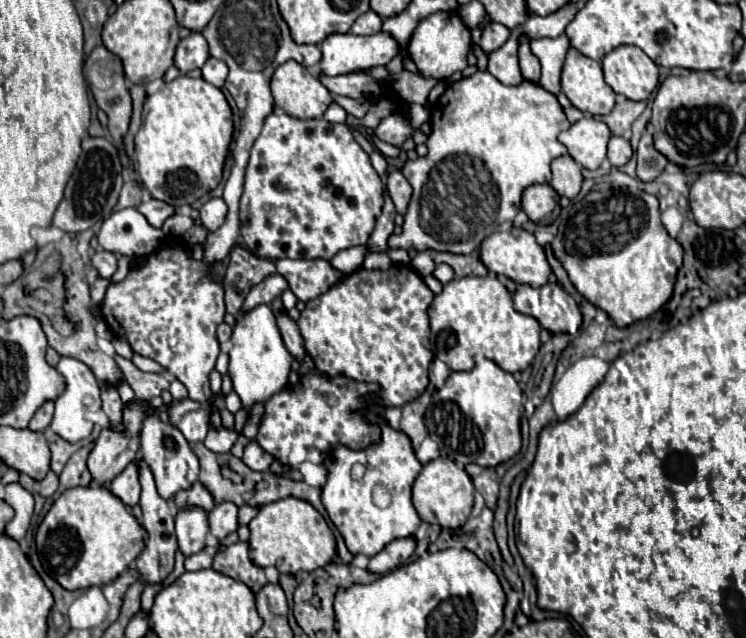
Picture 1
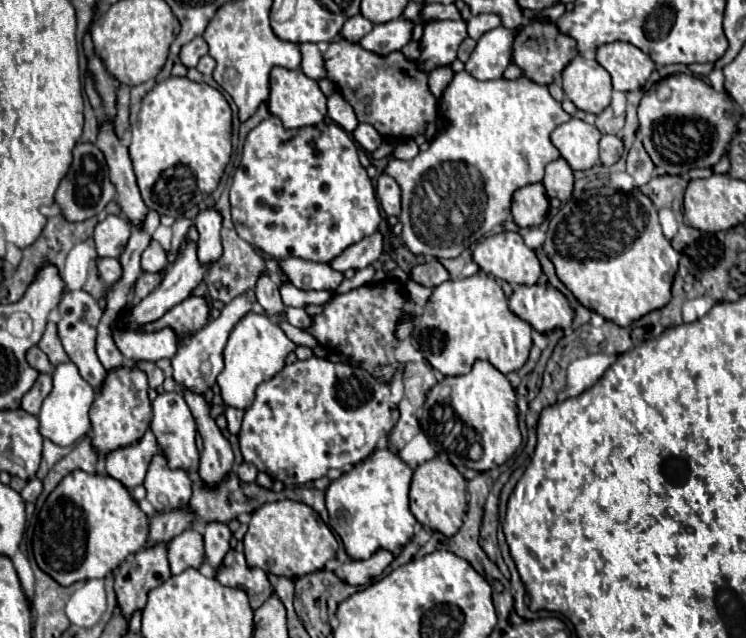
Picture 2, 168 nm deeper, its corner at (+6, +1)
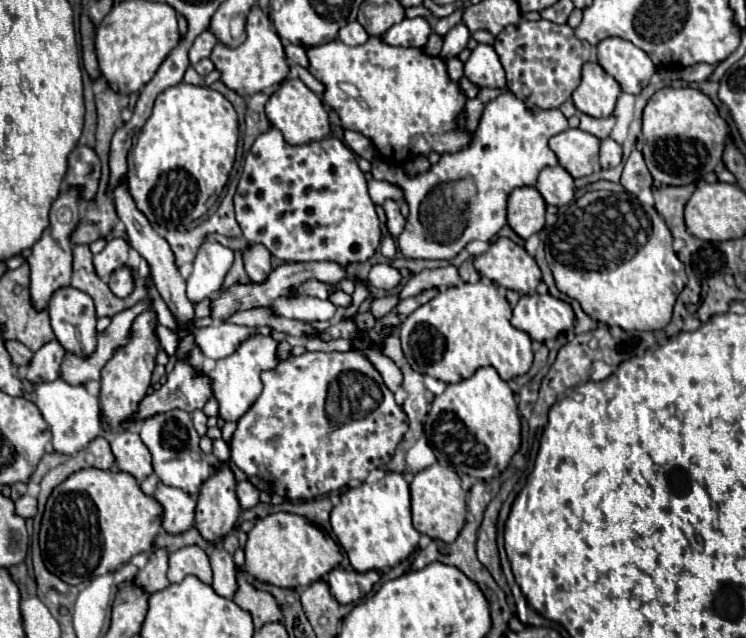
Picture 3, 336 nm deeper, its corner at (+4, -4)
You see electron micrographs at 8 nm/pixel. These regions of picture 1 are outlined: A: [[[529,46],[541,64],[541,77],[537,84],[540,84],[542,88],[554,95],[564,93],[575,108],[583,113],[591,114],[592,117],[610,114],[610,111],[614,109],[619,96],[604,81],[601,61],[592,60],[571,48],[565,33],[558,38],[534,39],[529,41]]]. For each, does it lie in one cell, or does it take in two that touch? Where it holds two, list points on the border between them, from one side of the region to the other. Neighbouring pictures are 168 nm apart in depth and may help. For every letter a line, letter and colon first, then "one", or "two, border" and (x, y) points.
A: two, border (570, 47), (565, 53), (560, 73), (561, 92)

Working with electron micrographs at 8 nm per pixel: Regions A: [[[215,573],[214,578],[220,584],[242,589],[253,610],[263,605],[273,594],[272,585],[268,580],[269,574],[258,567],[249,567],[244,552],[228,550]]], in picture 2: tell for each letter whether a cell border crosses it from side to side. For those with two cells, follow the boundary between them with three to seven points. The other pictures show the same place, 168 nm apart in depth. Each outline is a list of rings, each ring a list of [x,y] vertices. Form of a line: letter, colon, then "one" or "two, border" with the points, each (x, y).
A: one

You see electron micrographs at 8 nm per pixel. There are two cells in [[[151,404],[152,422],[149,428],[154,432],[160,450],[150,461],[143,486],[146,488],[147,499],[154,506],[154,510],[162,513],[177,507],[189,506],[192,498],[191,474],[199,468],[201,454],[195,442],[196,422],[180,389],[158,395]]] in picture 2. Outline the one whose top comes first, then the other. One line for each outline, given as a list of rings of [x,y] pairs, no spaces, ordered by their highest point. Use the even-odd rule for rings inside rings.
[[[177,389],[173,392],[165,392],[158,395],[152,404],[152,422],[150,422],[150,430],[156,436],[157,446],[168,458],[168,465],[172,469],[185,469],[190,474],[194,473],[199,468],[199,459],[201,454],[197,449],[196,435],[197,427],[192,416],[192,412],[188,407],[182,392]]]
[[[159,450],[153,455],[143,486],[147,499],[157,513],[189,506],[192,498],[192,475],[185,469],[172,469]]]

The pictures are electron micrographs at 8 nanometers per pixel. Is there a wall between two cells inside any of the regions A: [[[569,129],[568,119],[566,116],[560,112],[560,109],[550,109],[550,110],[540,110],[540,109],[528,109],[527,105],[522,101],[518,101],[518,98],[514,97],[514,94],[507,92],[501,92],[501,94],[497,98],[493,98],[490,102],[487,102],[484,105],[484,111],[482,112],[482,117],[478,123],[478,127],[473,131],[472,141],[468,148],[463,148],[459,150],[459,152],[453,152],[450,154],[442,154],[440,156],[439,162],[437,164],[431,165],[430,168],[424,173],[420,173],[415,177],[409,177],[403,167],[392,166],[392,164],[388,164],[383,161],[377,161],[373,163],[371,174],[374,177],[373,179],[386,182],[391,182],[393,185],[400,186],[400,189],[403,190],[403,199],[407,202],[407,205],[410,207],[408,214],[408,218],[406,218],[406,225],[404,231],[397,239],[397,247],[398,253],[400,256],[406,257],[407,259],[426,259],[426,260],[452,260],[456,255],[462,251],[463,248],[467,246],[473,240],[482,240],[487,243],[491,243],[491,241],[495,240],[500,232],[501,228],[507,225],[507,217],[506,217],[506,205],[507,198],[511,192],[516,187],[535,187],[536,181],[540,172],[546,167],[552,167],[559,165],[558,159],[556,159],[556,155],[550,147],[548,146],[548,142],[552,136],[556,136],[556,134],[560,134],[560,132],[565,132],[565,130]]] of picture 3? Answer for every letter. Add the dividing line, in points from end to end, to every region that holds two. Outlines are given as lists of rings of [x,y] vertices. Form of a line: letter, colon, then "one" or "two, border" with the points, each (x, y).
A: one

